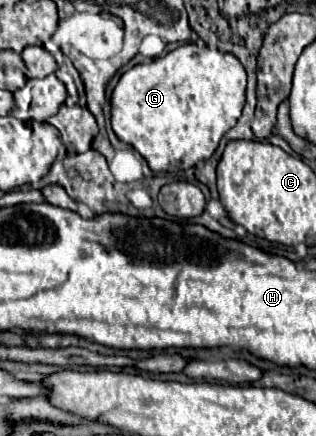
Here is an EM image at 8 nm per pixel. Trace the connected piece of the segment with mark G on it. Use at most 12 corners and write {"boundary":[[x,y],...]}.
{"boundary":[[186,43],[122,73],[111,125],[152,171],[206,161],[246,71]]}

